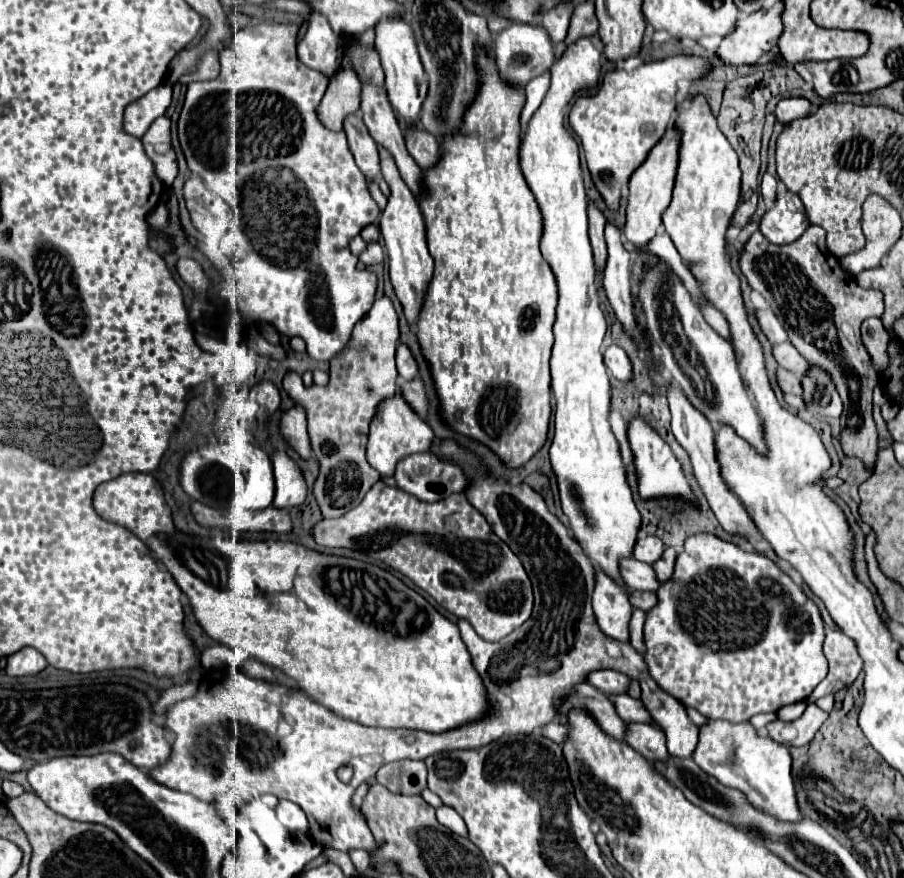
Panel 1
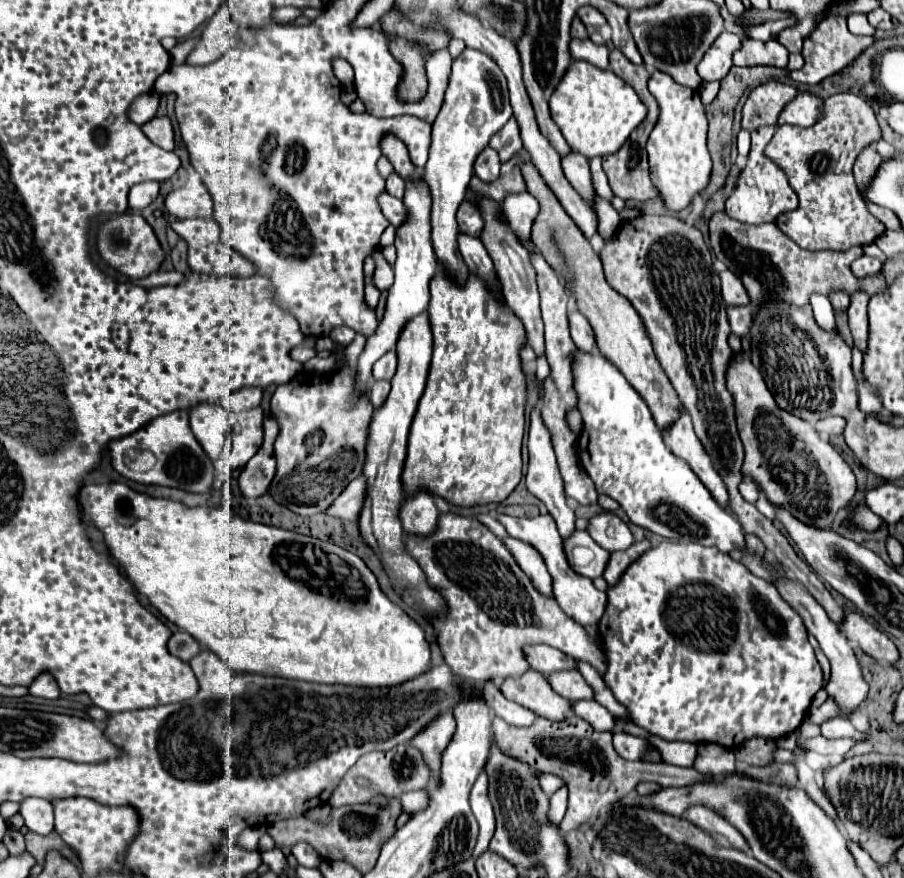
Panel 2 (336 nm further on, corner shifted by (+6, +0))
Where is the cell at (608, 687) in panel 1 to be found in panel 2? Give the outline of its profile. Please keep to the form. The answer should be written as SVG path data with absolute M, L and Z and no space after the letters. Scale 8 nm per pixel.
M537 644L537 646L525 646L525 656L529 660L529 666L541 674L553 674L561 670L577 670L577 662L569 658L567 654L561 654L561 650L553 650L551 646Z

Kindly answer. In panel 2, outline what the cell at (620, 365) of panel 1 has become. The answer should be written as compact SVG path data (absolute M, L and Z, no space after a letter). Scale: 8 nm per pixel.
M577 310L569 312L569 328L571 328L571 338L579 350L583 350L587 354L597 350L597 342L593 338L593 328L589 326L587 318L583 314L579 314Z

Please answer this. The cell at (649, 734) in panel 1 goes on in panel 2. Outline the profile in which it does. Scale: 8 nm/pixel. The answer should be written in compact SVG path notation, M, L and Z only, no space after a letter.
M595 700L575 702L573 704L573 712L579 718L583 718L585 722L589 722L595 730L609 730L609 732L613 732L617 728L617 718L613 718L613 714L609 714L609 710L605 710Z

